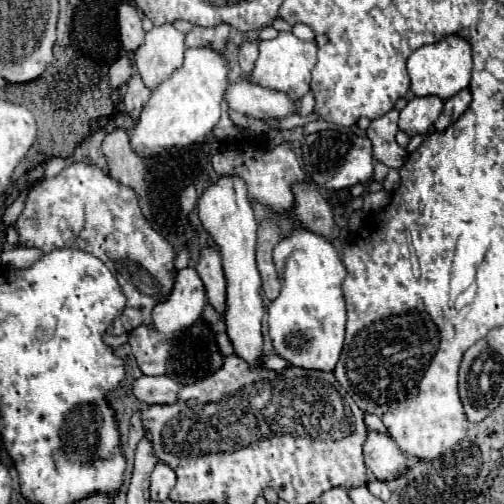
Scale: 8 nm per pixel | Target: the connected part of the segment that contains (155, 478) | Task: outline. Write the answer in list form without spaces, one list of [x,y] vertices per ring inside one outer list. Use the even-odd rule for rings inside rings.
[[[157,463],[151,473],[151,499],[153,501],[165,501],[169,497],[169,491],[175,485],[175,473],[171,467]]]

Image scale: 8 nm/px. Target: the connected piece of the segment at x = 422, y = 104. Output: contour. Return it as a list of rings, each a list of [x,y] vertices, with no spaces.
[[[415,97],[401,111],[399,129],[409,137],[419,133],[423,135],[435,123],[441,111],[443,111],[443,101],[439,97]]]

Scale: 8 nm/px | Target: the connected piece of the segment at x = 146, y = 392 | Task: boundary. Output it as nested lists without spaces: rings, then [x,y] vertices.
[[[141,375],[133,383],[133,395],[147,405],[173,403],[177,401],[177,391],[179,391],[179,383],[175,383],[167,375],[161,375],[161,377]]]

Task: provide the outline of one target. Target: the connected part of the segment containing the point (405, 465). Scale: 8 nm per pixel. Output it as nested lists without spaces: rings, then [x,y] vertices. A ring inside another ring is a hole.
[[[369,433],[363,445],[363,453],[369,471],[379,481],[393,481],[407,475],[409,471],[409,459],[387,433]]]

